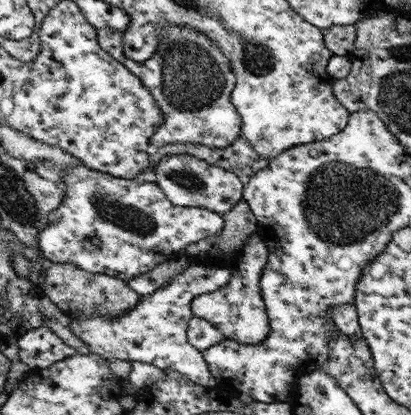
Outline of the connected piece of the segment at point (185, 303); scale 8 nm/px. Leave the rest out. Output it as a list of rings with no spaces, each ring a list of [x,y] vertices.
[[[192,264],[180,276],[150,296],[141,296],[134,309],[110,319],[104,315],[70,316],[70,330],[86,343],[90,352],[106,358],[142,361],[162,370],[172,370],[203,387],[216,388],[219,382],[213,377],[204,354],[187,338],[189,321],[193,318],[192,302],[202,294],[222,290],[229,284],[232,273],[226,268]]]

